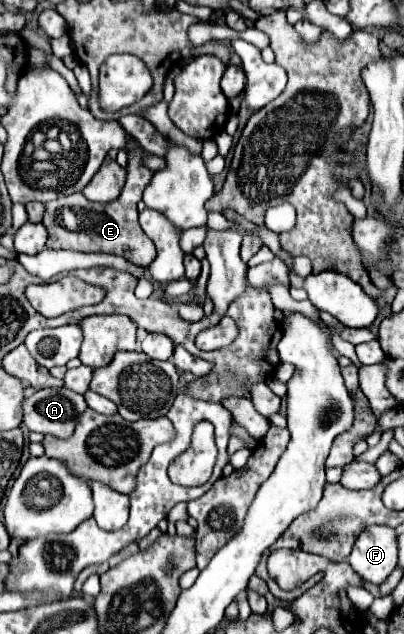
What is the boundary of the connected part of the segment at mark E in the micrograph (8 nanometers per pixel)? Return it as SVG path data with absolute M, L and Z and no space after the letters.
M138 152L128 154L128 168L126 170L128 170L128 176L126 176L126 184L122 188L122 194L112 202L106 202L106 204L90 202L80 192L48 202L46 212L44 212L44 220L42 220L42 224L48 230L46 246L76 250L76 252L116 254L136 266L142 266L142 268L148 266L154 260L154 244L148 240L148 236L144 234L144 230L138 224L136 204L142 200L142 192L154 172L150 172L148 168L142 166Z

